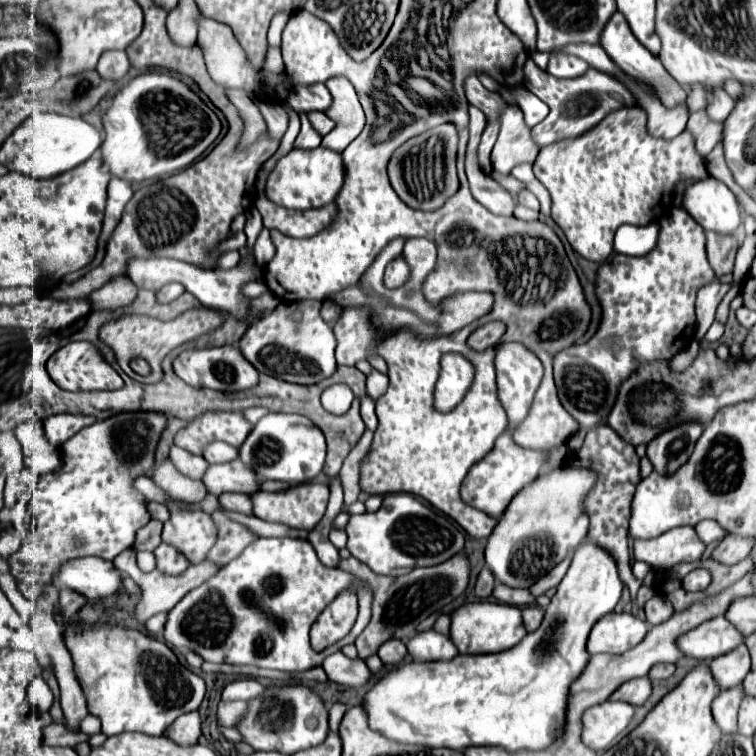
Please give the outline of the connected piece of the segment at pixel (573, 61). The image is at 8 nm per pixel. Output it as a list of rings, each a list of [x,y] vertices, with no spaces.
[[[566,52],[552,54],[550,62],[548,62],[548,72],[556,78],[578,78],[578,76],[586,74],[588,68],[590,68],[588,62],[580,60],[578,56],[566,54]]]

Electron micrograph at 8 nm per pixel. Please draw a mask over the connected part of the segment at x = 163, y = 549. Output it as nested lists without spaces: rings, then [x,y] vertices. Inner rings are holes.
[[[164,542],[154,550],[154,556],[156,556],[156,568],[166,576],[178,576],[190,566],[190,562],[178,550],[174,550]]]

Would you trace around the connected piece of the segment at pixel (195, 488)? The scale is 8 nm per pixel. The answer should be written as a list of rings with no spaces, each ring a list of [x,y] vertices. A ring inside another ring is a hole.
[[[166,458],[160,466],[154,466],[152,480],[172,498],[186,500],[190,504],[196,504],[206,496],[206,486],[200,480],[192,480],[182,472],[178,472],[176,466],[170,462],[170,458]]]

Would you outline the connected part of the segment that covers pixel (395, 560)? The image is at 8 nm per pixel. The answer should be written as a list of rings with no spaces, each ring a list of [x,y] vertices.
[[[386,494],[380,510],[352,516],[346,526],[346,534],[346,548],[352,556],[368,564],[378,574],[398,577],[416,566],[432,566],[432,560],[438,560],[446,550],[452,550],[452,536],[462,536],[464,532],[452,518],[428,508],[412,494]]]

